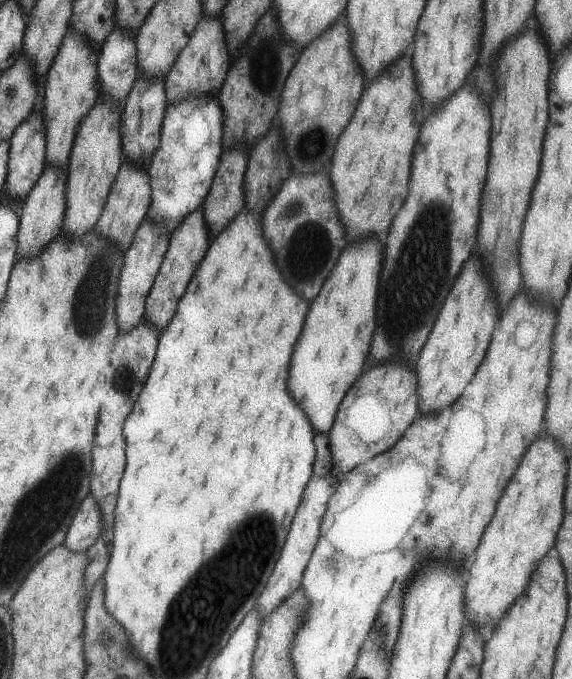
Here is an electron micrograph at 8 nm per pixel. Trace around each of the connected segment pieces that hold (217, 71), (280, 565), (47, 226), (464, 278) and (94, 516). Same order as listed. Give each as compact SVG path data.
M203 15L197 21L187 44L179 51L173 66L163 78L166 108L179 103L189 95L217 96L230 67L229 62L230 56L225 46L224 32L219 18Z
M315 434L312 441L314 444L315 458L311 476L302 492L301 500L293 515L287 536L281 547L280 555L275 561L271 576L267 579L263 592L256 598L254 604L254 608L262 620L273 609L276 609L282 603L282 600L285 600L285 597L288 597L294 590L300 588L301 577L318 539L318 530L326 509L326 502L329 496L333 494L337 484L337 479L333 479L330 475L331 458L329 454L329 441L326 434Z
M47 165L35 181L33 188L19 205L19 224L16 232L17 259L32 259L42 248L61 234L65 210L65 184L67 170Z
M472 252L455 278L429 336L415 362L417 408L425 414L439 412L453 404L469 384L489 344L491 330L497 322L497 304L483 274L480 257Z
M88 494L77 507L62 545L72 553L84 551L102 531L100 512L93 497Z

